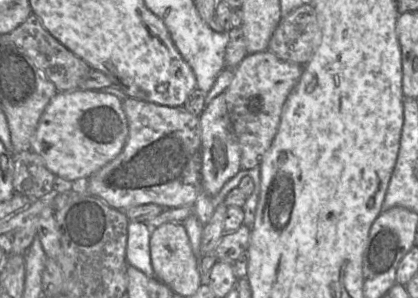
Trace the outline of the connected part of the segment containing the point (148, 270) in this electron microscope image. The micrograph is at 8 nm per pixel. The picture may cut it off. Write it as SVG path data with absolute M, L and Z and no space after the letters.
M129 222L126 261L148 277L155 277L150 256L152 229L144 222Z

